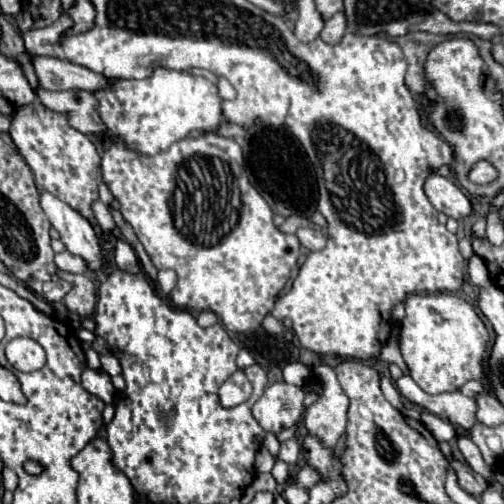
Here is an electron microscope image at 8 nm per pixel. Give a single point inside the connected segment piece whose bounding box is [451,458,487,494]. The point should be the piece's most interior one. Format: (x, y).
(466, 478)

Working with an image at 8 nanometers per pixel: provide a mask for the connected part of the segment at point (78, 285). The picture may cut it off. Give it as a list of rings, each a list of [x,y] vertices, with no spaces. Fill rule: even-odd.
[[[59,270],[57,276],[71,284],[71,292],[63,298],[63,304],[67,306],[67,310],[75,312],[81,318],[91,316],[95,312],[95,304],[97,304],[93,282],[85,274],[71,274],[71,272],[63,272],[63,270]]]

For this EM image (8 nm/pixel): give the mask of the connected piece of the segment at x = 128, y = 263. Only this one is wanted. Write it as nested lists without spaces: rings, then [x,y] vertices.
[[[125,240],[115,242],[115,262],[125,272],[139,272],[141,270],[135,250]]]

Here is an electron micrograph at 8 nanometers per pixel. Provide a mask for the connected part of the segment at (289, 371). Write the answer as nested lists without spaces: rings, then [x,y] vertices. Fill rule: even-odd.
[[[293,362],[283,368],[283,380],[299,388],[303,388],[309,382],[309,378],[311,378],[311,370],[303,362]]]

